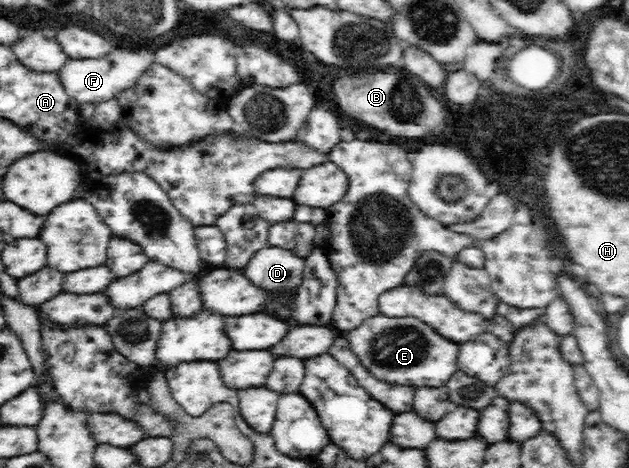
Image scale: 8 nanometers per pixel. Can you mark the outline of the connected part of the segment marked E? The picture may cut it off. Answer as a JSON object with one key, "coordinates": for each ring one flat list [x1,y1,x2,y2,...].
{"coordinates":[[375,315,356,331,346,331,352,353,378,381,408,387,442,387,459,369,459,345,444,339,433,327,415,317]]}

